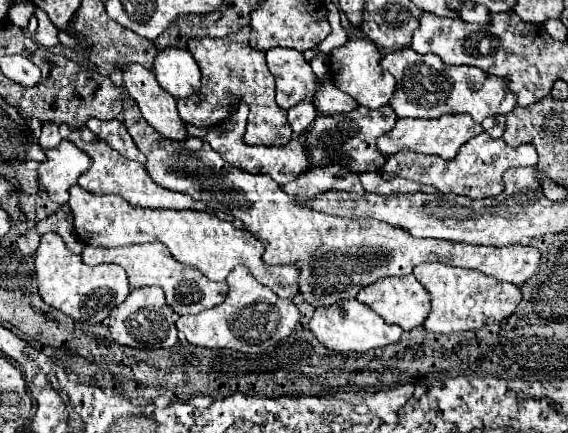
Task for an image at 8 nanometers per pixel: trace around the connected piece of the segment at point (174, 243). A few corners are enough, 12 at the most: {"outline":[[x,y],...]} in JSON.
{"outline":[[70,188],[84,244],[162,242],[210,280],[244,264],[280,298],[294,266],[266,266],[262,244],[208,212],[130,206]]}

